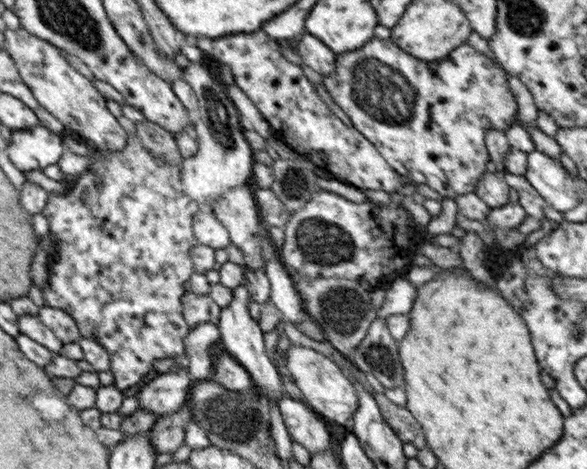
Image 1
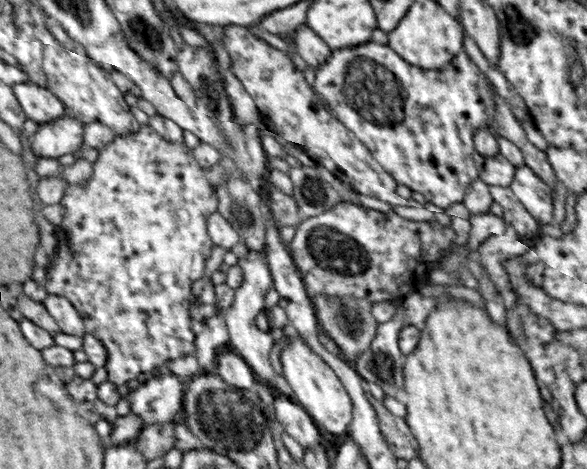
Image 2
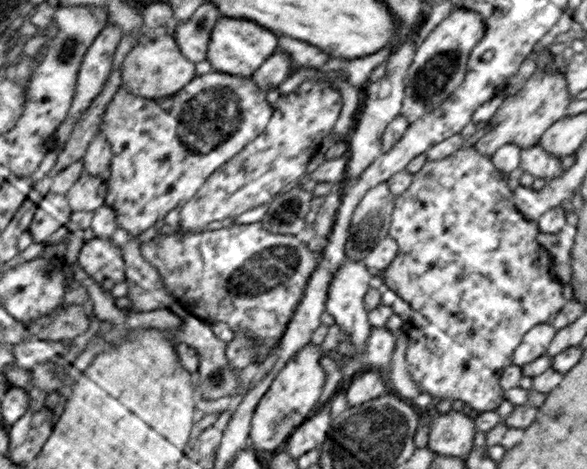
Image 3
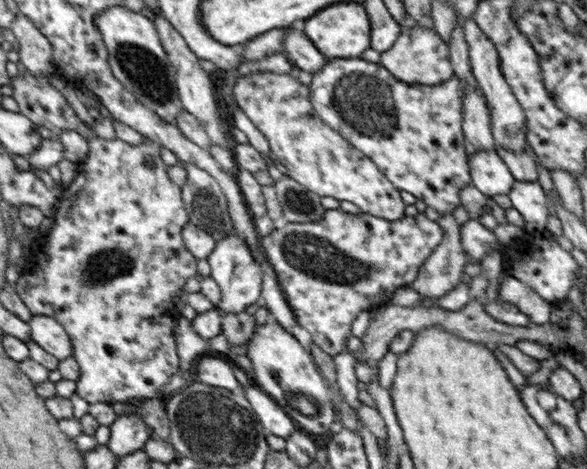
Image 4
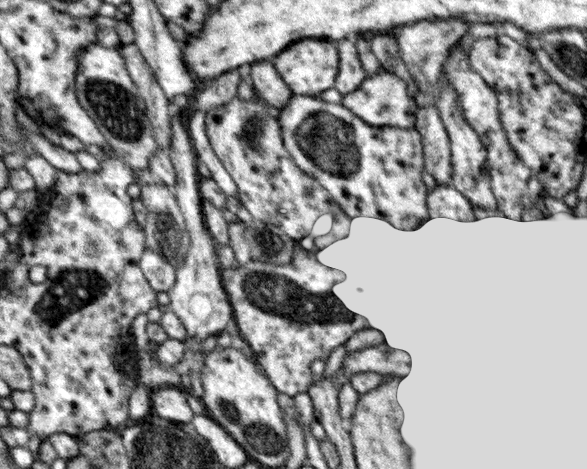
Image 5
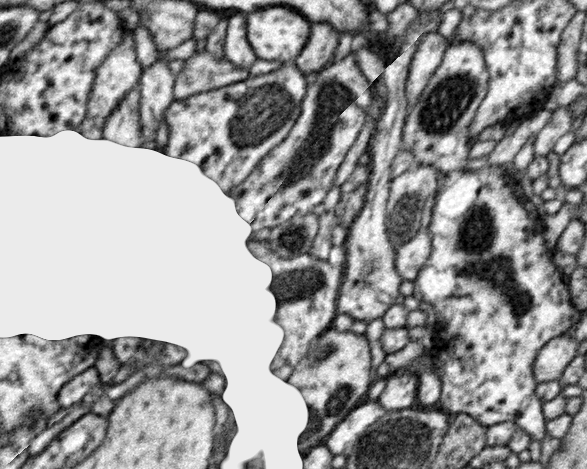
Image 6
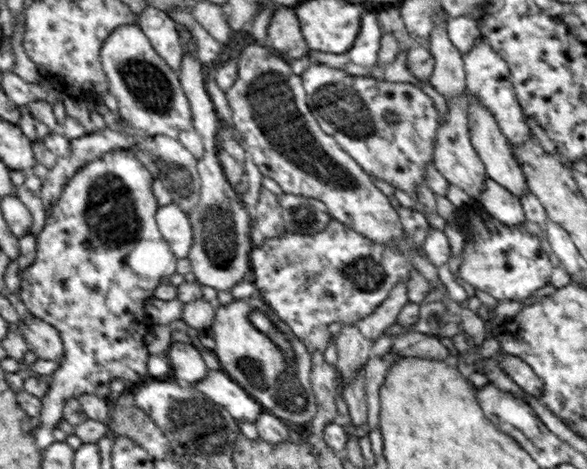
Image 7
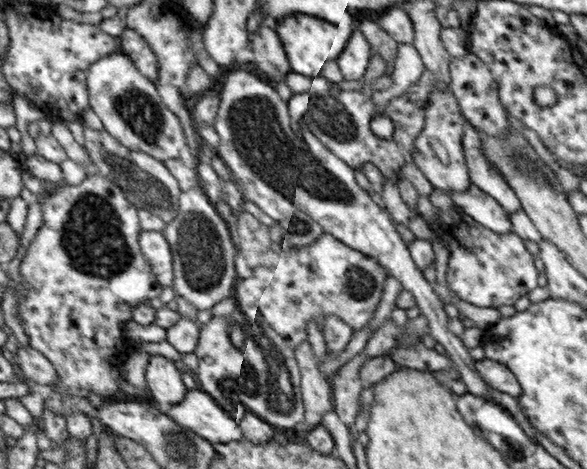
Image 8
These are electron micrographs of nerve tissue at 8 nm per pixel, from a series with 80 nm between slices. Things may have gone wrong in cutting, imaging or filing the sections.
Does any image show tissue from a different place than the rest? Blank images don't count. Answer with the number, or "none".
none

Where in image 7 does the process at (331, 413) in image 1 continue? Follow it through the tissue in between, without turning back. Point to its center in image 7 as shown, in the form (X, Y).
(252, 345)

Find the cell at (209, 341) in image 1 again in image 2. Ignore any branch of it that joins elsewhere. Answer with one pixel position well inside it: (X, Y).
(213, 334)

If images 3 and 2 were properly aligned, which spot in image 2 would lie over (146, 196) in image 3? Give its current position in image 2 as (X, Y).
(432, 169)

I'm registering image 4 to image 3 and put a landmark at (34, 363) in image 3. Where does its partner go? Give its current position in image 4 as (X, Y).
(551, 345)

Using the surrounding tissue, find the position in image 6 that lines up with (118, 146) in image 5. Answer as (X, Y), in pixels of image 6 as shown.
(448, 136)

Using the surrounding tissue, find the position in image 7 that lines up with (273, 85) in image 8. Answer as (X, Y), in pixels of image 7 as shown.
(288, 60)

